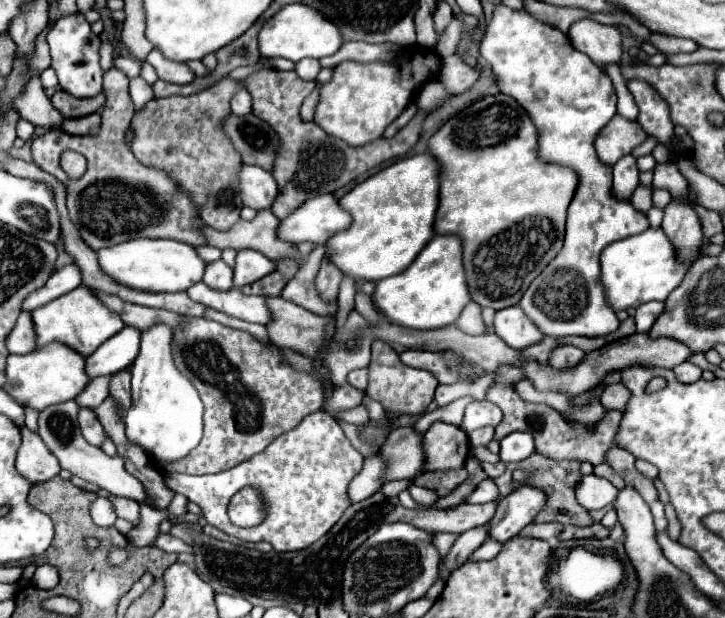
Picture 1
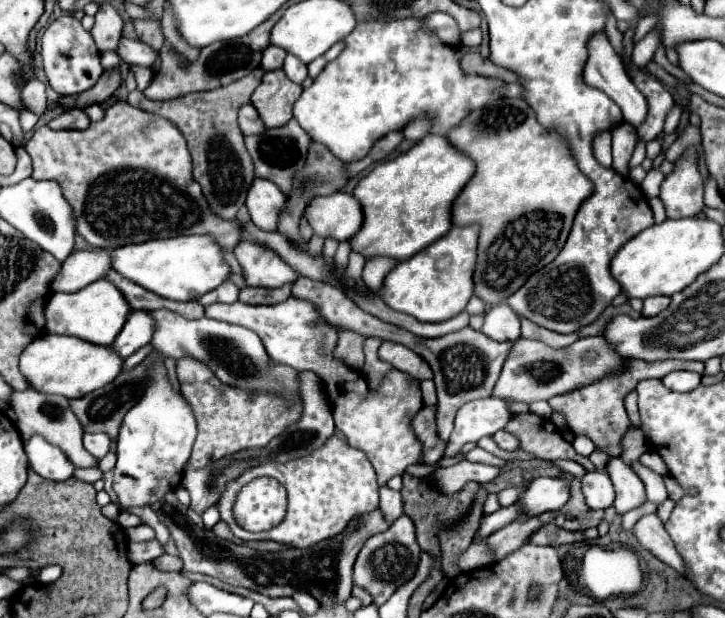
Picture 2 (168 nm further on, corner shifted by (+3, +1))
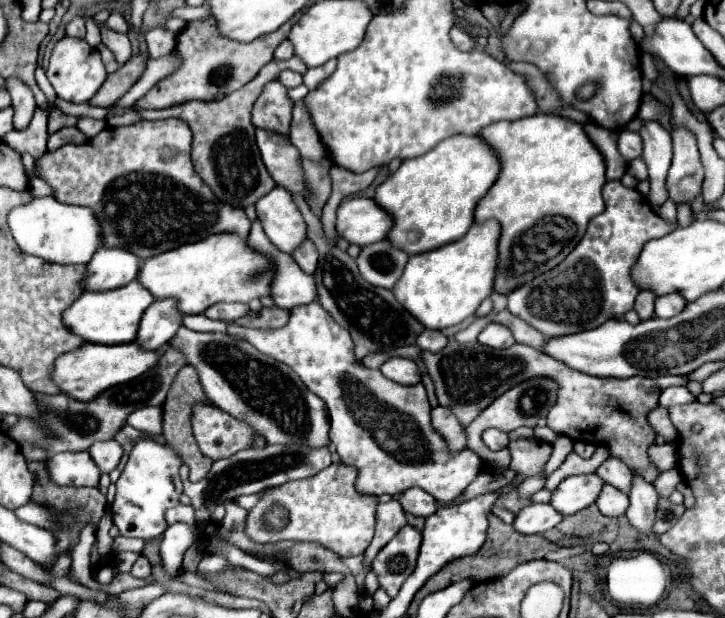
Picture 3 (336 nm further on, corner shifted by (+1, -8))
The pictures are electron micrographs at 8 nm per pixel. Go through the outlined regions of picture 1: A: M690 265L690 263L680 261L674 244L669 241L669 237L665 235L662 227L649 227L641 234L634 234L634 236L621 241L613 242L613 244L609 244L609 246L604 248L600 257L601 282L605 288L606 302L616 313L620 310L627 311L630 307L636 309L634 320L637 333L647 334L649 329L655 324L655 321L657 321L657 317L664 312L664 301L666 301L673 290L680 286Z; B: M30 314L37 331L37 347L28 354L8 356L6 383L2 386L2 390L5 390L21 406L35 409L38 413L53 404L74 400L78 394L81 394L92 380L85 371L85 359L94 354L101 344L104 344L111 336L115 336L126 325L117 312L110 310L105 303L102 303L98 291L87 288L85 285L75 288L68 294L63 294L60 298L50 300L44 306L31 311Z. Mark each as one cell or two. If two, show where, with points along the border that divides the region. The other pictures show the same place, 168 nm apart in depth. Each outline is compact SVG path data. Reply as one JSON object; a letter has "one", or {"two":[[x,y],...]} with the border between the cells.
{"A":{"two":[[663,301],[645,301],[635,308]]},"B":{"two":[[37,347],[56,340],[66,343],[86,358]]}}

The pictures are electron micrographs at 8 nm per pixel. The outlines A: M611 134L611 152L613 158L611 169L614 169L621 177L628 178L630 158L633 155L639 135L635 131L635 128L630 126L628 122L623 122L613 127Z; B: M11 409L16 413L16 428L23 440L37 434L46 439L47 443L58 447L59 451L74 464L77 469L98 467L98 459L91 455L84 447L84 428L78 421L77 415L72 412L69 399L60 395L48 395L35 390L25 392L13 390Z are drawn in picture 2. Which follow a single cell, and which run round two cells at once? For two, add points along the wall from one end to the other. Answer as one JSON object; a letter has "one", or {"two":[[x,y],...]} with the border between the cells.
{"A":"one","B":"one"}

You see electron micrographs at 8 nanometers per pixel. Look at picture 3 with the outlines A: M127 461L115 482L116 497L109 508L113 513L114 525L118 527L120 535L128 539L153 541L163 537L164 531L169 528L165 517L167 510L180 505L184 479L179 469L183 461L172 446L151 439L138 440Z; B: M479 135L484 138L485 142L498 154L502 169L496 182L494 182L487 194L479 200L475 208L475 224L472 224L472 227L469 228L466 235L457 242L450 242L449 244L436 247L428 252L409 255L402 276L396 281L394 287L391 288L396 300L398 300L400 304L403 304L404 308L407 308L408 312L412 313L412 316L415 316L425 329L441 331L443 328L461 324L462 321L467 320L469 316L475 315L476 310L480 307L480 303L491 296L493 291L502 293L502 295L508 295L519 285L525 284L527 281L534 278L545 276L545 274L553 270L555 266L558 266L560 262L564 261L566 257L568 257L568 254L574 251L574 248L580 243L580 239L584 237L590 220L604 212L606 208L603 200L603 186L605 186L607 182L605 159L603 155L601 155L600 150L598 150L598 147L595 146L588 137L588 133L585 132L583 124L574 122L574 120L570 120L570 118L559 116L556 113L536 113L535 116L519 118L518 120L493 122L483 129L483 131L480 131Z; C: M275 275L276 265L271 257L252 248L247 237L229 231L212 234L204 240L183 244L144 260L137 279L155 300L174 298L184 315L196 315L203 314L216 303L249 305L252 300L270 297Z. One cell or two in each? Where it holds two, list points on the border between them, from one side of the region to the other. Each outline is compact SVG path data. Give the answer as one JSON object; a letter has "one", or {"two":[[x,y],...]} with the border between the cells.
{"A":"one","B":{"two":[[475,223],[493,218],[500,225],[493,290]]},"C":"one"}

